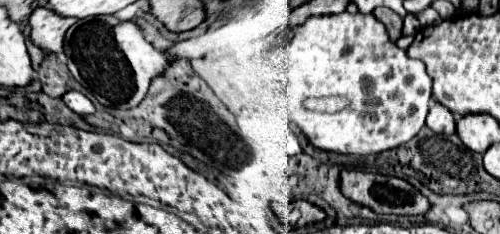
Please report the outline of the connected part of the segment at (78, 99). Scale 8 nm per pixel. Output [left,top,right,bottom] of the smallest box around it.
[61,90,95,116]

